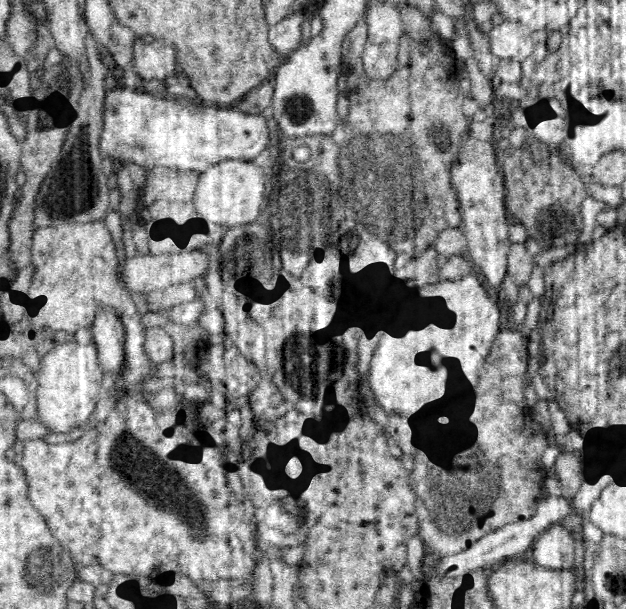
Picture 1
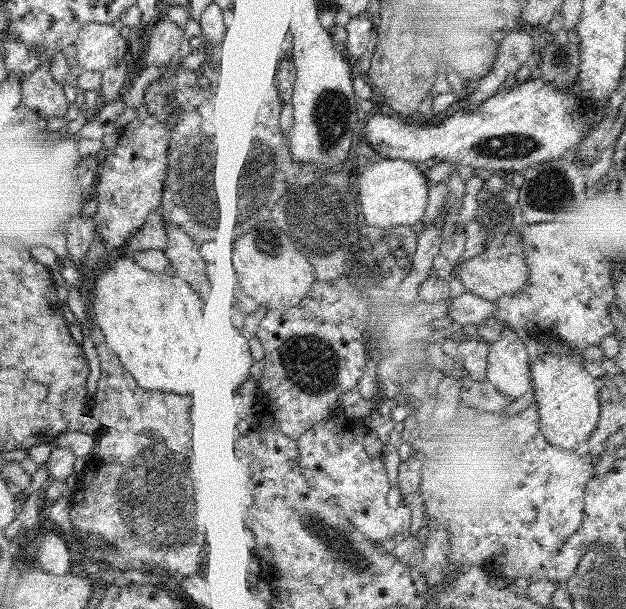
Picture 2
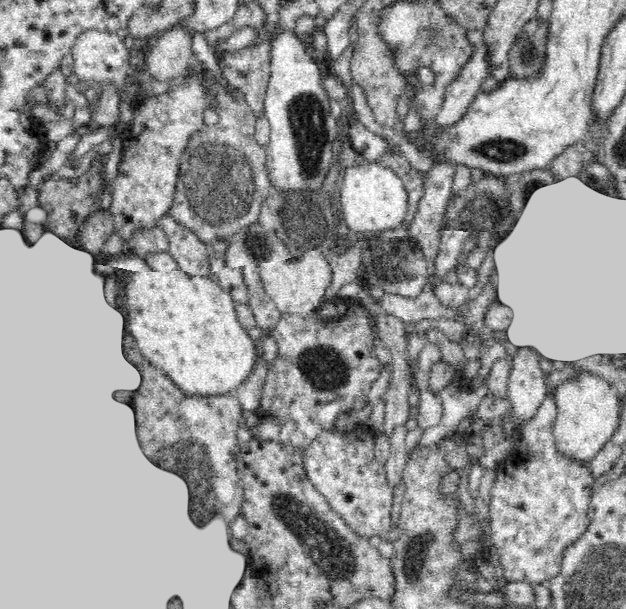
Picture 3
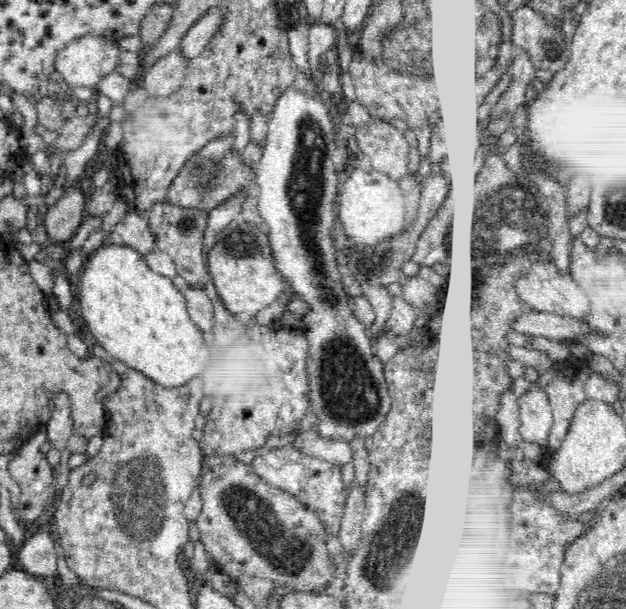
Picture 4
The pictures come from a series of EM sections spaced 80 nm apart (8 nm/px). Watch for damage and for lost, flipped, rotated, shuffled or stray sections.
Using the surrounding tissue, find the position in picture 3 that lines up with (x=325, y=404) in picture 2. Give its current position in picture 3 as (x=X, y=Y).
(x=338, y=407)

